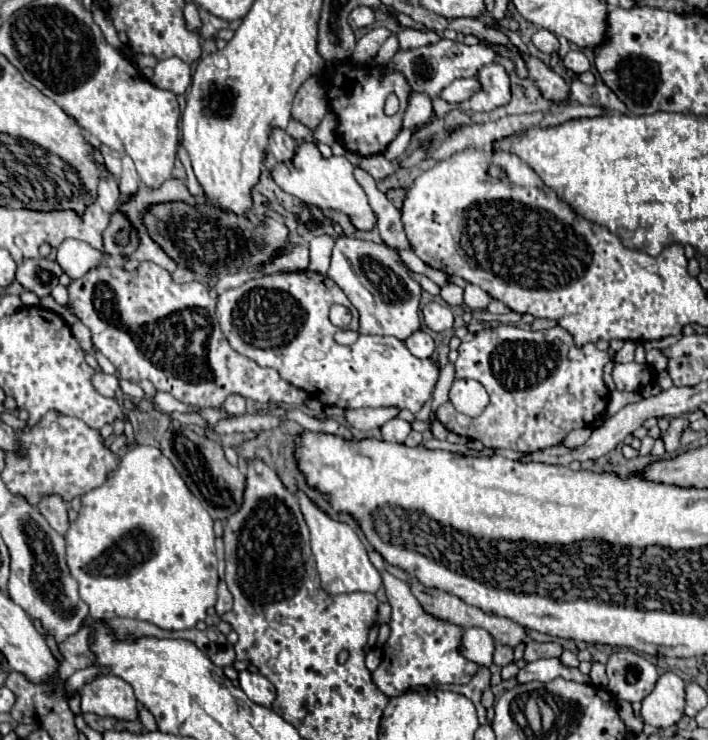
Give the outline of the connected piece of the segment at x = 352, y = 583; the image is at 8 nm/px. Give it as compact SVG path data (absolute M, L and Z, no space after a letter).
M299 492L297 498L299 498L301 512L305 516L305 522L309 526L309 532L311 532L311 548L313 548L313 556L315 556L315 562L317 562L321 588L327 594L351 594L351 592L371 592L371 594L375 594L383 586L381 574L369 562L367 550L361 544L359 536L353 532L353 528L349 528L347 524L331 520L317 506L313 506L311 500L303 492Z

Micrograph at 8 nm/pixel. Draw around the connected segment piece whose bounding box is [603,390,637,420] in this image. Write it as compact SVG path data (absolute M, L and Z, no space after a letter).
M611 392L611 398L609 398L609 406L607 406L607 412L603 416L603 420L607 420L609 416L613 416L617 410L621 410L623 406L627 406L629 402L637 402L637 394L635 392Z

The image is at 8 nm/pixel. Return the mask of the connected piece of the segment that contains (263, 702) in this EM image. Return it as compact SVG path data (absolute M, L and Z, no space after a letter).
M247 670L239 672L239 686L251 702L255 702L259 706L265 706L265 708L271 708L275 696L277 696L275 686L265 676L251 674Z

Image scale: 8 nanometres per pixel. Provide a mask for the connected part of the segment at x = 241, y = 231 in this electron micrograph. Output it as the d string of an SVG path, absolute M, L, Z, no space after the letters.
M161 202L149 206L143 214L143 226L151 240L179 266L193 270L195 274L223 276L237 272L251 272L273 262L291 242L289 228L271 218L255 218L251 214L233 214L211 202L187 204L187 202Z

